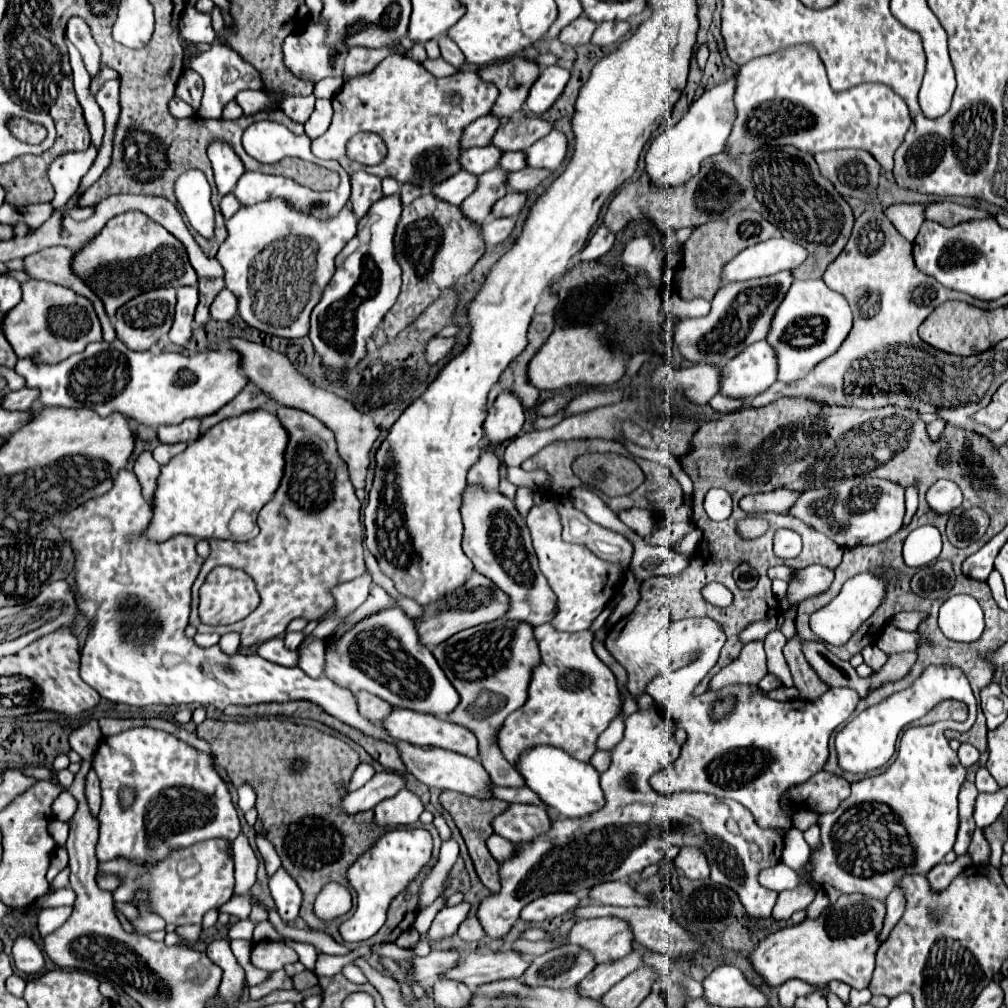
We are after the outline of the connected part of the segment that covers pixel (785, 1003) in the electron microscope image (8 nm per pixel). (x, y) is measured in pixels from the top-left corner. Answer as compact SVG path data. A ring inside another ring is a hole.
M796 979L786 981L786 983L780 985L780 989L778 989L778 1001L780 1001L782 1007L794 1007L794 1001L796 1001L798 997L812 993L814 989L816 989L816 987L804 983L804 981L796 981Z

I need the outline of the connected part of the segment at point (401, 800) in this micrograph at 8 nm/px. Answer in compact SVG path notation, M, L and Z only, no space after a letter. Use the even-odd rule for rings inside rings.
M402 789L394 797L388 797L374 807L374 825L378 827L412 825L418 821L422 811L424 811L422 801L414 793Z

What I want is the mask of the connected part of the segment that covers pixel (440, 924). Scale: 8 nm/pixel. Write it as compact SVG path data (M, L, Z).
M464 901L460 905L454 905L454 907L446 907L446 909L440 909L438 915L434 917L432 921L432 927L428 931L428 937L424 939L432 939L432 941L440 941L448 935L454 935L460 927L460 923L466 919L470 911L470 905Z

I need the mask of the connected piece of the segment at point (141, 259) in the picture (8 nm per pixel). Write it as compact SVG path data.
M140 211L112 217L96 237L74 253L72 271L100 297L108 317L114 317L124 303L140 293L198 283L198 275L188 261L184 245L160 223Z

